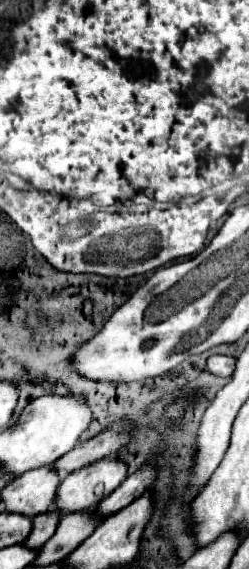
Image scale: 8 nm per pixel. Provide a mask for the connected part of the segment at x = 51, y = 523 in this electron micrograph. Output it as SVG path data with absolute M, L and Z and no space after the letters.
M47 511L47 513L35 515L33 517L33 529L31 529L31 533L23 545L29 545L31 549L39 549L43 543L47 543L51 539L51 535L57 529L57 523L59 523L57 511Z

